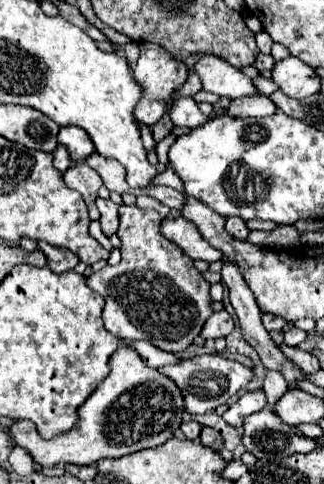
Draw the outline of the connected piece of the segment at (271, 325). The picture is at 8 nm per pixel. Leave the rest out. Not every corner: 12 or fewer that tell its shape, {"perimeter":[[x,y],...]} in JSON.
{"perimeter":[[263,314],[267,332],[281,332],[287,322],[273,314]]}

